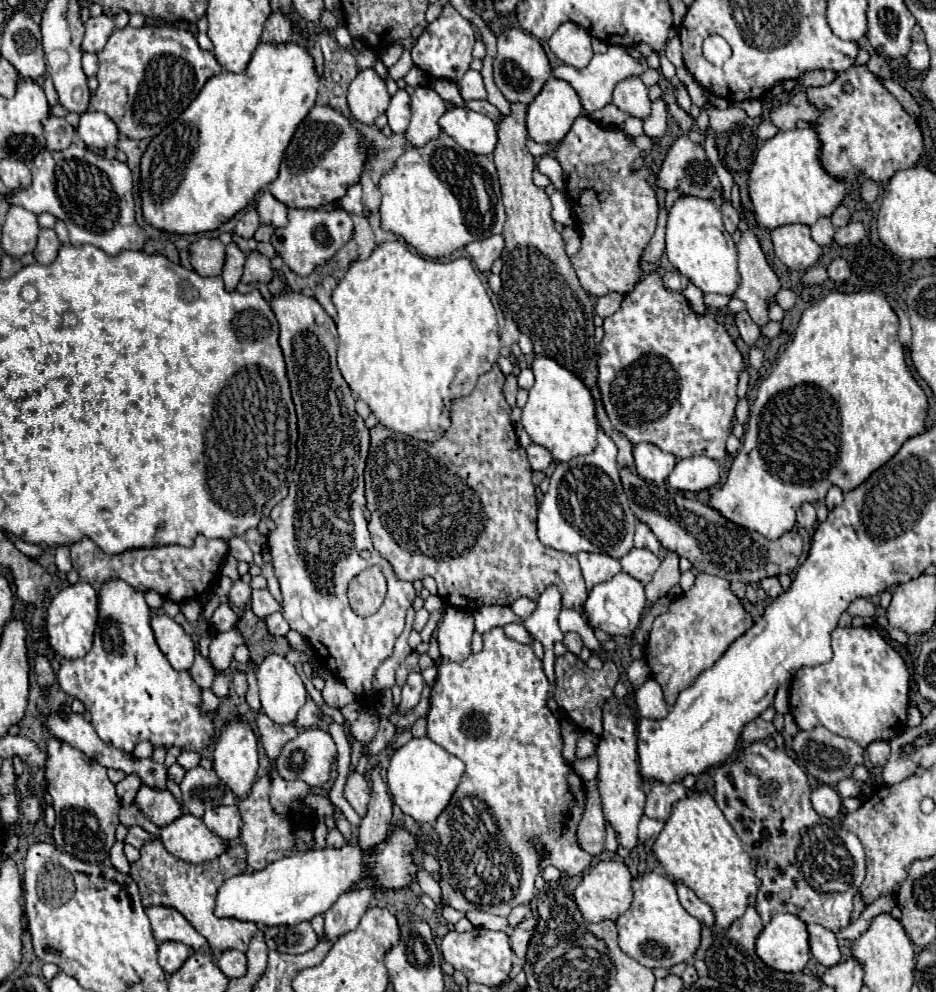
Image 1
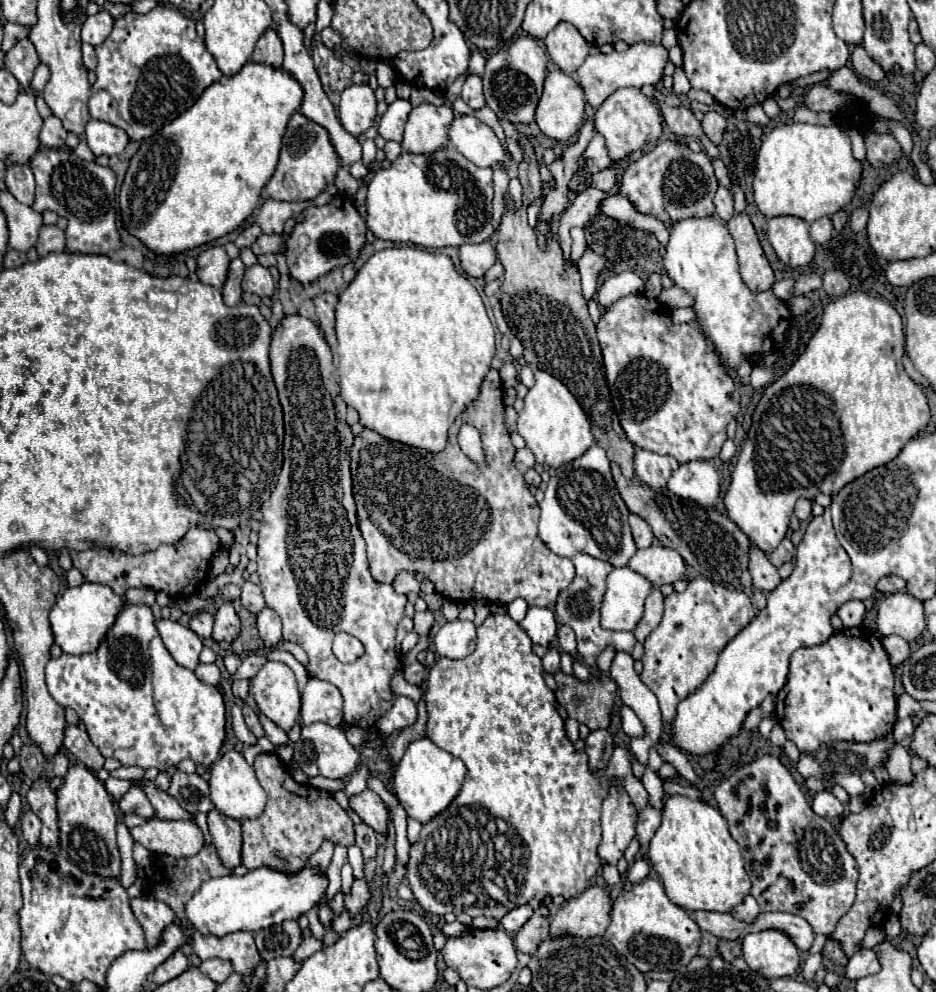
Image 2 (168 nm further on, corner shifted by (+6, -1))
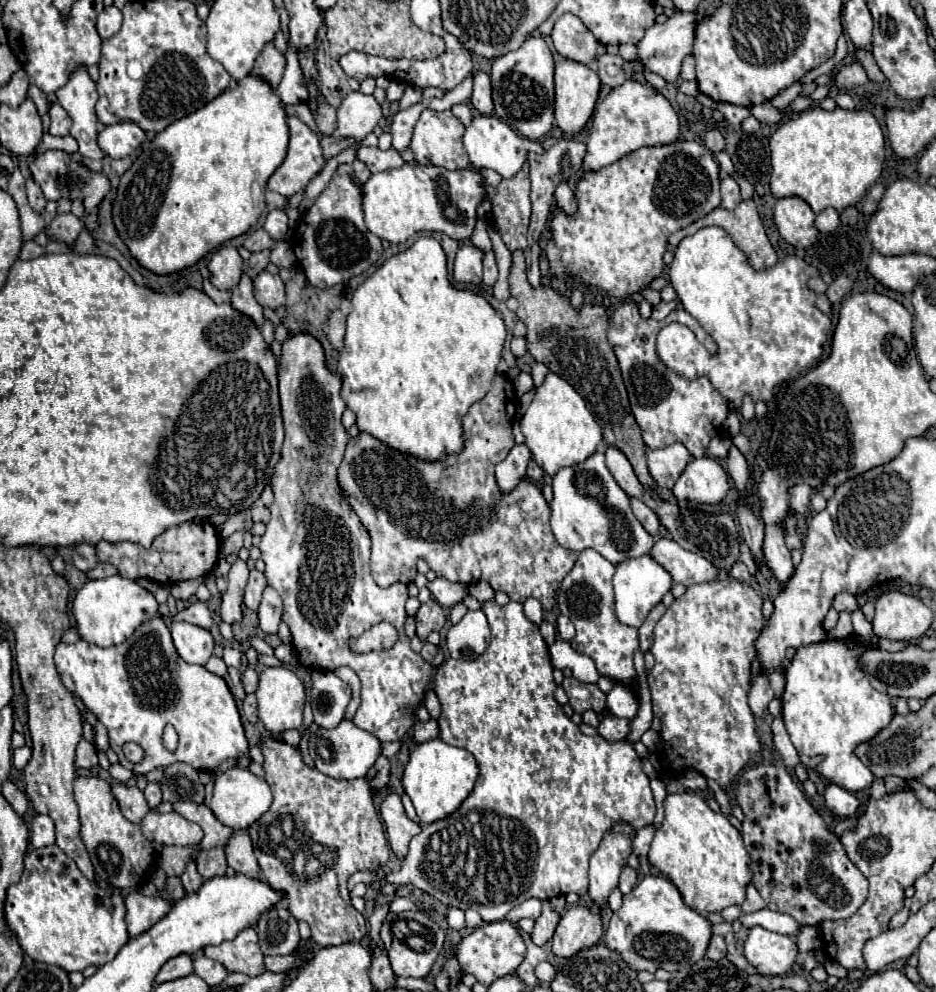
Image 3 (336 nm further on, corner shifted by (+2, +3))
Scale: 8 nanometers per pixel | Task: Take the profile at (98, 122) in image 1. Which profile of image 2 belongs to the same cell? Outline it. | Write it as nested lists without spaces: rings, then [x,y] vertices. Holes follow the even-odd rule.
[[[91,119],[85,127],[85,141],[95,155],[111,157],[111,155],[119,155],[125,149],[125,145],[129,143],[129,137],[123,129],[115,125]]]

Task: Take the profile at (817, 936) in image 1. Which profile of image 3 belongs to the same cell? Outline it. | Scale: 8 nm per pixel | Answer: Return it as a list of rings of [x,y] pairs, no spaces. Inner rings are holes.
[[[761,909],[757,913],[743,915],[739,921],[743,923],[743,927],[749,927],[749,929],[755,925],[761,925],[769,931],[777,931],[777,933],[783,933],[789,937],[797,937],[801,931],[801,925],[793,917],[779,913],[779,911],[771,911],[771,909]]]

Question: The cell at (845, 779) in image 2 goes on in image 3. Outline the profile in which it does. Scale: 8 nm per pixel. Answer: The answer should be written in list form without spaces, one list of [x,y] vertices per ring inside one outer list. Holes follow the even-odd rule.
[[[819,641],[813,645],[805,645],[797,649],[797,655],[793,657],[791,665],[785,671],[785,693],[781,699],[783,705],[783,721],[789,731],[789,737],[797,751],[807,757],[817,757],[823,755],[825,759],[817,765],[817,771],[825,775],[831,783],[851,791],[867,791],[873,783],[873,773],[869,771],[867,765],[861,763],[861,759],[855,755],[855,747],[859,743],[865,743],[873,739],[889,721],[893,719],[893,707],[891,707],[891,697],[887,693],[879,693],[877,689],[871,687],[867,675],[859,669],[859,653],[867,645],[857,641],[855,649],[849,649],[843,641]]]

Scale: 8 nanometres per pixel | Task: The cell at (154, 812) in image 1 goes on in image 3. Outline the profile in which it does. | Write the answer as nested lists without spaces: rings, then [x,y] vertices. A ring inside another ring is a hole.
[[[111,783],[111,793],[119,803],[121,813],[133,821],[133,823],[141,823],[141,819],[149,813],[147,801],[143,797],[143,793],[137,787],[127,787],[123,783]]]

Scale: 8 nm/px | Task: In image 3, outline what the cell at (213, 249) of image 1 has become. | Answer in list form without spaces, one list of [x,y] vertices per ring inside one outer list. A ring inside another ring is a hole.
[[[221,247],[209,261],[211,283],[221,291],[231,291],[237,287],[243,275],[243,259],[235,247]]]

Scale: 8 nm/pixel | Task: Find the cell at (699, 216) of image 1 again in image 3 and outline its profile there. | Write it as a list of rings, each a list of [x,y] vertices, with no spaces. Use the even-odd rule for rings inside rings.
[[[705,227],[695,235],[685,237],[677,245],[669,265],[669,281],[683,309],[691,313],[713,339],[717,339],[719,353],[709,357],[711,353],[705,351],[689,327],[681,323],[669,323],[657,335],[657,355],[661,363],[685,379],[707,376],[711,385],[727,399],[733,409],[741,407],[745,395],[751,395],[753,403],[771,401],[775,397],[773,389],[779,383],[793,381],[813,365],[819,365],[831,337],[831,319],[815,307],[817,295],[807,285],[811,277],[819,277],[819,271],[797,255],[787,255],[785,261],[777,261],[765,271],[755,271],[749,265],[745,253],[735,247],[731,237],[721,227]]]

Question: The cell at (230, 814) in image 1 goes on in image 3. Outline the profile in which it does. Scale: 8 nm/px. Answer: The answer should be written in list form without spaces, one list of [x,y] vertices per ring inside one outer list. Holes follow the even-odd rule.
[[[237,831],[231,837],[231,841],[227,843],[225,853],[227,853],[229,867],[233,867],[237,873],[241,873],[245,877],[259,879],[261,869],[257,865],[257,857],[253,853],[253,845],[251,845],[251,839],[249,839],[247,831]]]

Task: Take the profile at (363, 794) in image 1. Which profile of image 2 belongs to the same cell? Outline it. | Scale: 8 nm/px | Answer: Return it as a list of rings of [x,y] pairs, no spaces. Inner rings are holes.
[[[365,789],[359,795],[351,795],[349,805],[363,819],[365,825],[369,825],[369,827],[373,827],[375,831],[381,831],[381,833],[387,831],[389,815],[387,815],[385,803],[371,789]]]

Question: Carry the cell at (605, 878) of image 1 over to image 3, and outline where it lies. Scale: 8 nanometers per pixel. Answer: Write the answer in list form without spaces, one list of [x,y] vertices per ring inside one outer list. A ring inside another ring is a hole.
[[[571,907],[563,913],[555,935],[553,935],[553,953],[561,959],[577,955],[581,949],[589,949],[599,943],[603,937],[601,915],[589,907]]]

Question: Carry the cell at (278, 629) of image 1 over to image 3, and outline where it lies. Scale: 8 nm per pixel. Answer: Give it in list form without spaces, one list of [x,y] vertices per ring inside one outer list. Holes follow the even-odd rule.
[[[265,587],[263,591],[263,599],[259,605],[259,627],[263,633],[277,633],[279,621],[281,621],[281,613],[283,613],[283,603],[279,593],[273,587]]]

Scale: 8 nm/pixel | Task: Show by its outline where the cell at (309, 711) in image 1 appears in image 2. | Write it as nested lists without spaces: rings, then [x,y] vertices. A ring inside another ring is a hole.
[[[311,677],[309,683],[305,685],[303,693],[301,693],[301,721],[305,725],[321,721],[321,723],[337,727],[343,721],[343,699],[341,699],[339,689],[335,685],[331,685],[331,683],[327,683],[327,681]]]

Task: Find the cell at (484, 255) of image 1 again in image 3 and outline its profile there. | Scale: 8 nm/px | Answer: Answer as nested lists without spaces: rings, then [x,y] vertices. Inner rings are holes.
[[[463,245],[457,251],[455,267],[453,267],[453,279],[457,283],[473,283],[481,285],[483,277],[483,251],[475,245]]]

